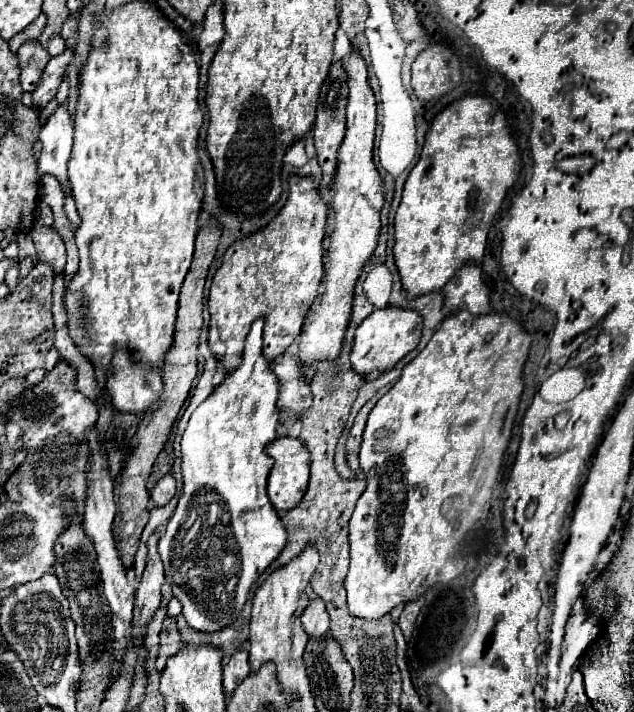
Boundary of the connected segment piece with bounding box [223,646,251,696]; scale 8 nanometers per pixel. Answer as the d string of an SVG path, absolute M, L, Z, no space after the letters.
M241 646L241 650L237 650L237 654L233 654L229 658L229 662L225 662L223 666L223 688L225 688L225 694L229 696L235 686L251 672L251 666L249 666L249 658L247 658L247 650L245 646Z

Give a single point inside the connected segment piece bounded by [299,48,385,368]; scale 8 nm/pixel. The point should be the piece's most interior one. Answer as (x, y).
(357, 196)

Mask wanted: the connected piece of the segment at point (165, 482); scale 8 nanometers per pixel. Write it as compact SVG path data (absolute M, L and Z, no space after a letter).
M167 474L155 484L155 488L151 490L151 498L155 500L157 506L165 506L175 496L175 490L177 490L175 478L171 474Z

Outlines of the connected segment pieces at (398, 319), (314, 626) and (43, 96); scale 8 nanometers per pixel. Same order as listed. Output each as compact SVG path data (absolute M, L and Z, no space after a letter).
M385 306L379 310L373 310L357 328L353 352L351 352L351 364L355 372L369 374L373 370L385 372L393 368L409 350L413 350L421 338L423 318L419 312L409 308L397 308L397 306Z
M321 598L309 600L305 614L301 614L301 622L309 636L315 636L315 638L325 636L329 630L329 614L325 610L325 602Z
M67 46L63 54L53 56L53 58L49 60L49 64L47 64L47 68L45 68L45 74L43 74L43 80L41 80L41 84L37 86L37 90L33 92L33 102L35 102L33 106L35 106L37 110L43 110L45 104L47 104L47 102L53 98L53 94L57 92L59 80L61 80L65 68L69 66L71 58L73 58L73 50Z

